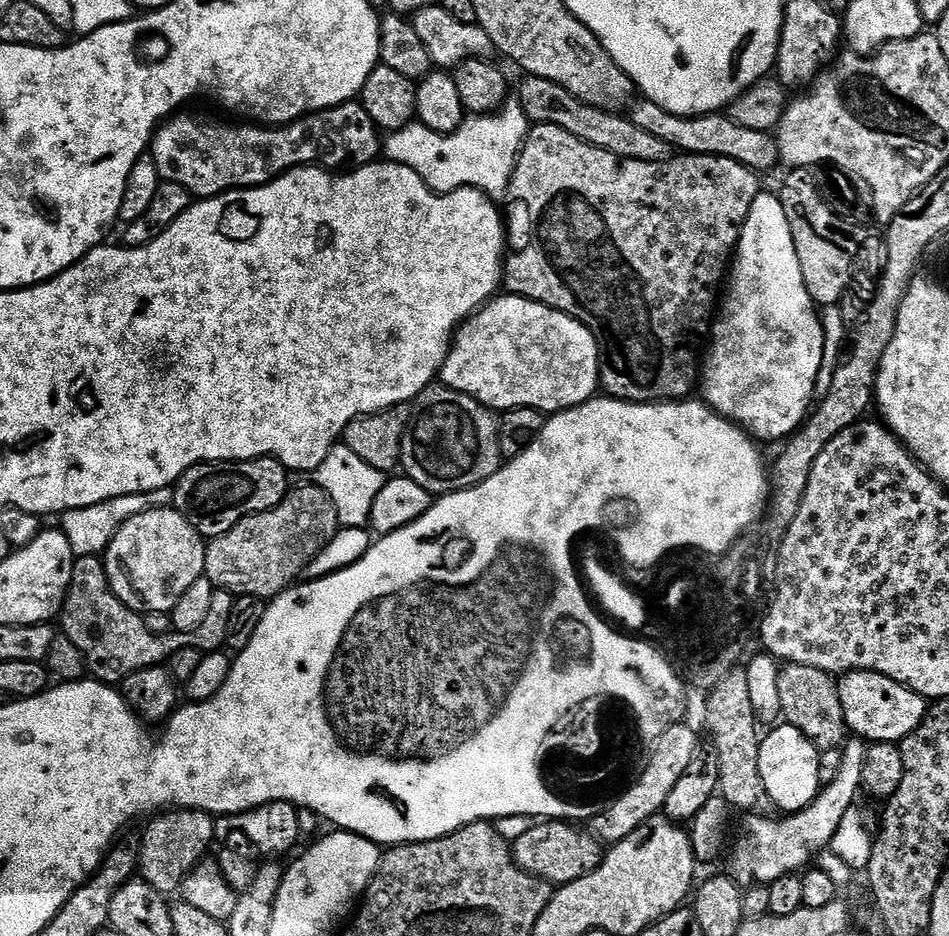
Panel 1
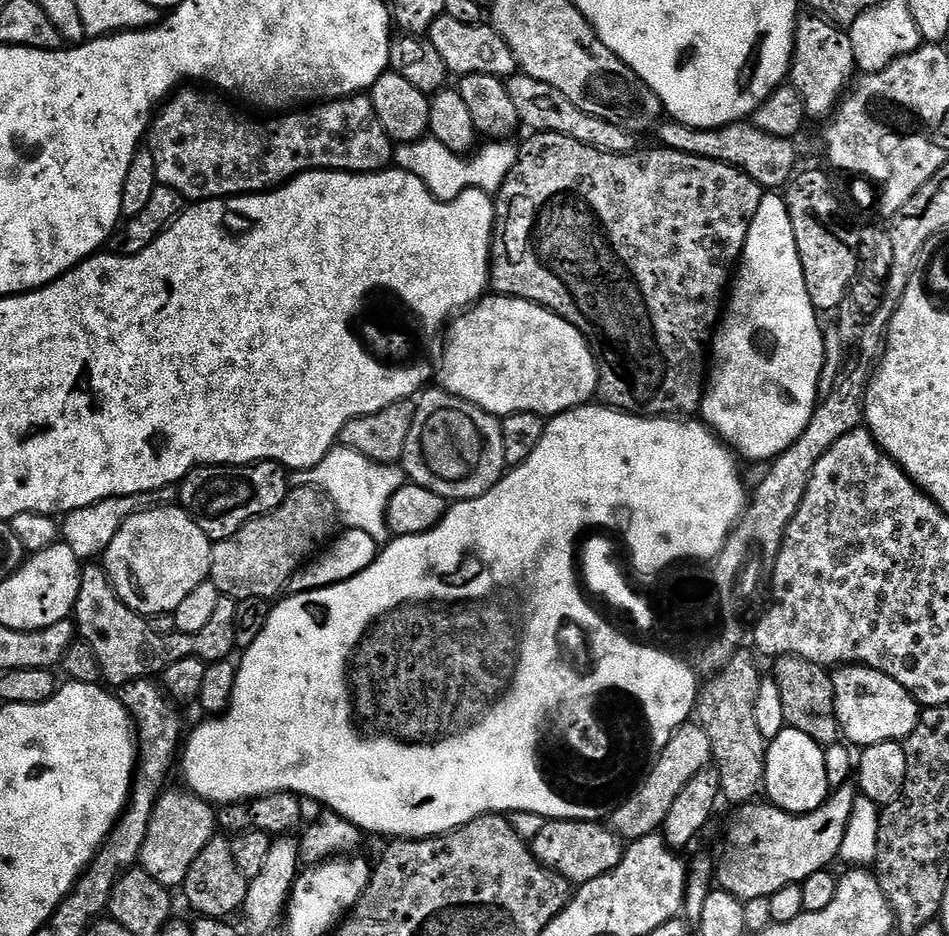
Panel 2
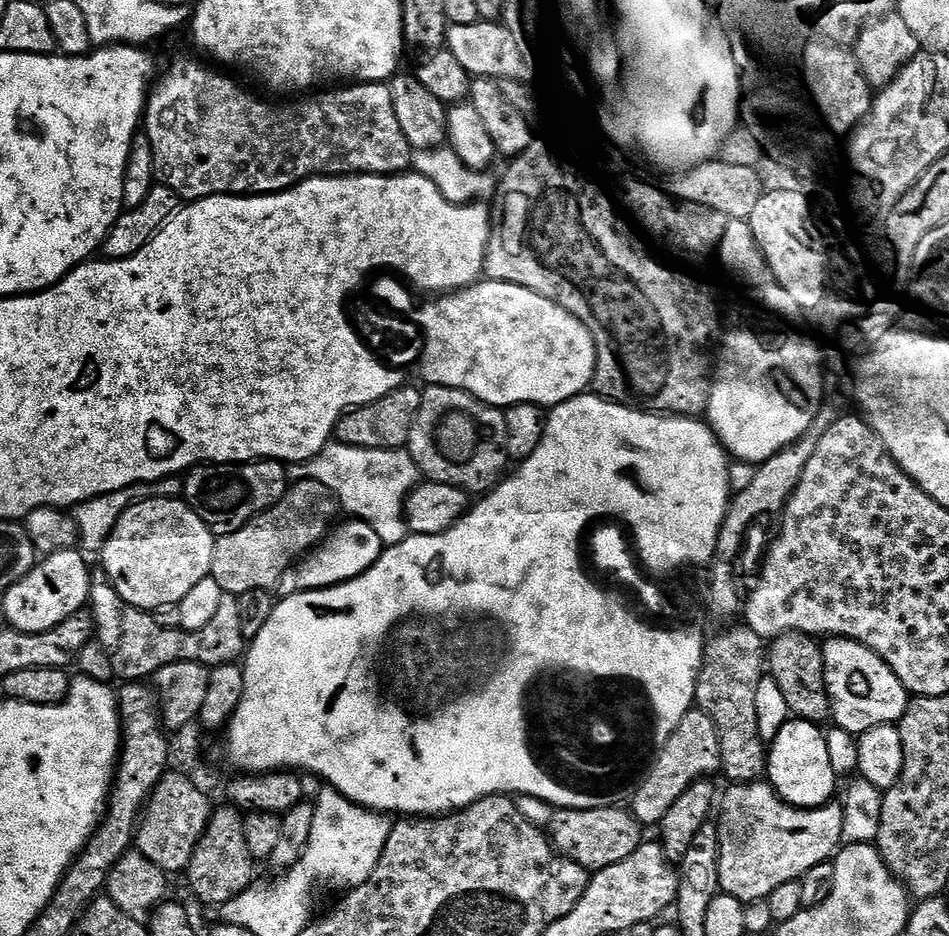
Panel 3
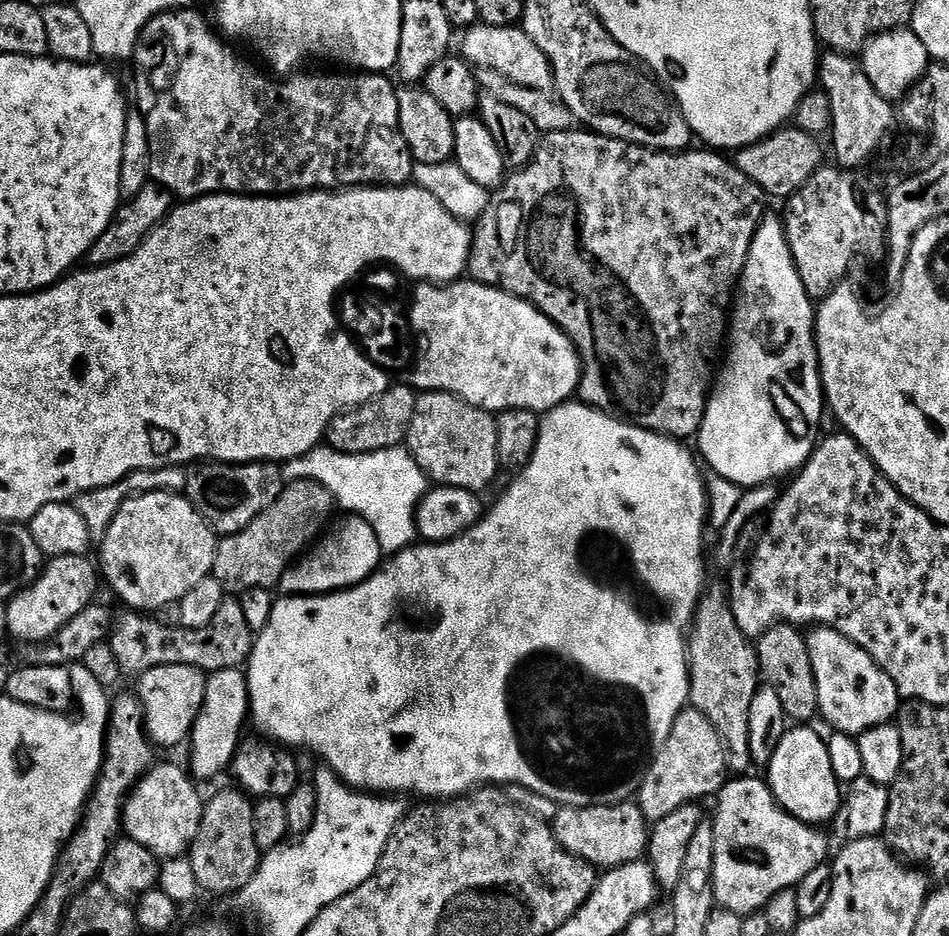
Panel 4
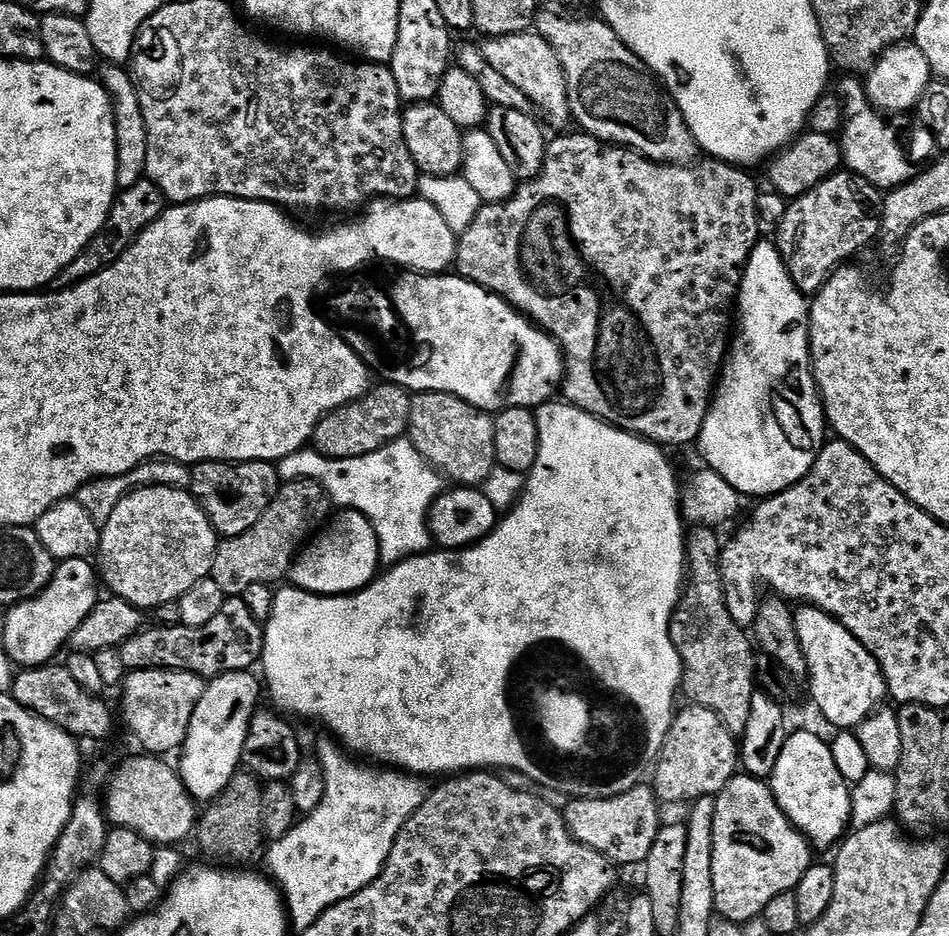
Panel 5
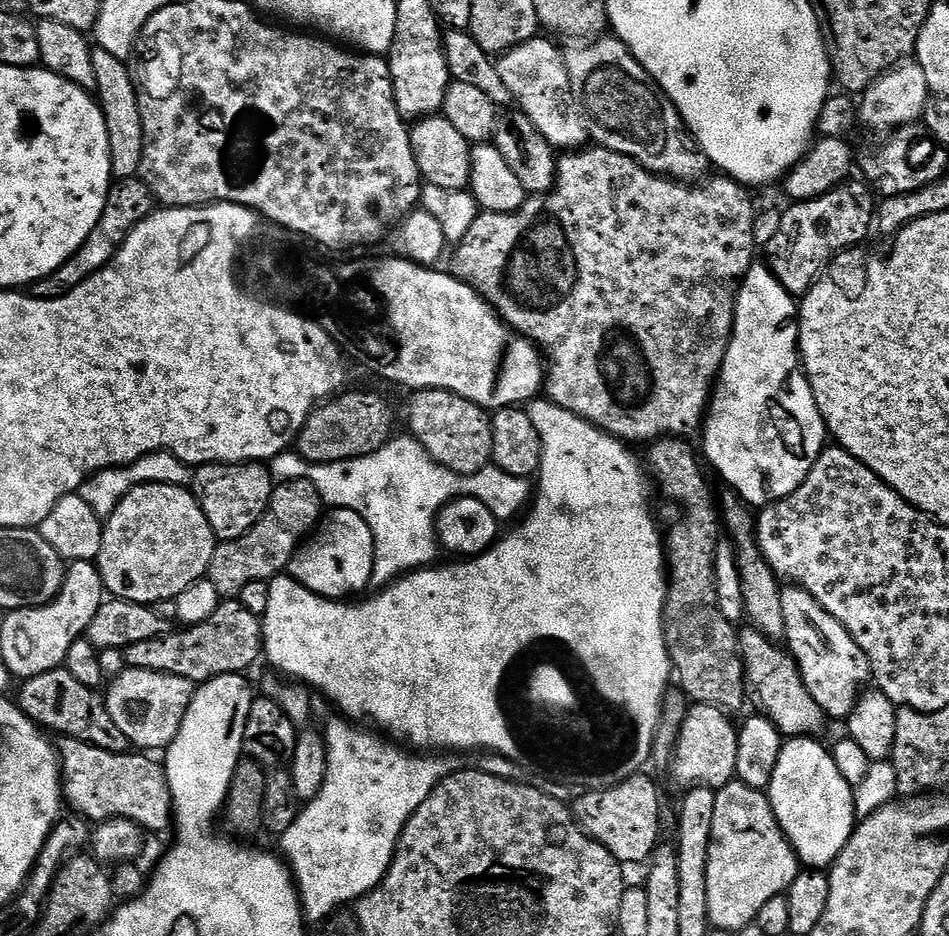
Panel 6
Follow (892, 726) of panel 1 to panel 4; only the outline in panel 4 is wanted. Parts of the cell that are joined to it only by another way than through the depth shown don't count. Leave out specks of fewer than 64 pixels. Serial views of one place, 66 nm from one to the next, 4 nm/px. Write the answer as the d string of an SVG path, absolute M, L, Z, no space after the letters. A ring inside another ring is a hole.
M816 626L807 633L810 666L818 686L818 712L837 733L859 737L861 732L887 724L900 711L902 697L894 682L850 638L833 628Z

